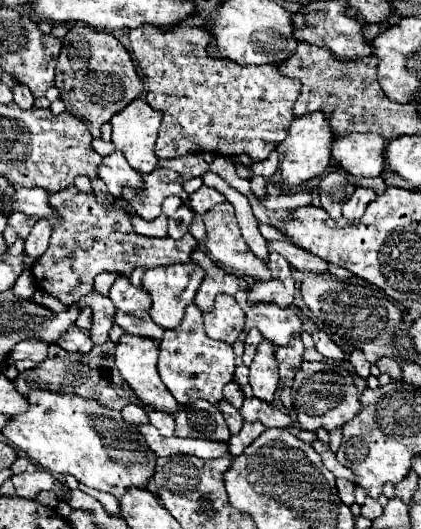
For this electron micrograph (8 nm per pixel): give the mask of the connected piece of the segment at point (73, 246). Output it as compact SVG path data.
M69 186L69 190L59 190L55 194L49 194L49 204L53 208L53 212L59 216L59 224L53 228L51 234L51 242L49 248L45 250L45 254L35 262L33 266L33 278L37 282L37 286L41 290L45 290L47 294L55 296L59 302L63 302L65 306L71 306L73 302L77 302L81 296L89 294L93 290L93 278L101 272L109 272L109 270L117 270L119 274L129 276L137 266L143 268L155 268L155 266L169 266L169 264L181 264L189 260L189 254L195 250L197 242L191 234L185 234L179 240L173 238L145 238L145 236L137 236L137 234L129 234L129 238L123 238L123 208L115 206L115 204L107 204L107 206L99 206L99 202L95 200L93 190L89 192L81 192L75 186Z

